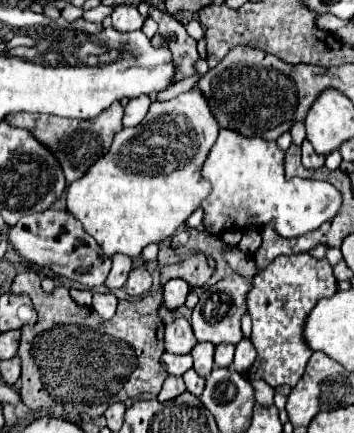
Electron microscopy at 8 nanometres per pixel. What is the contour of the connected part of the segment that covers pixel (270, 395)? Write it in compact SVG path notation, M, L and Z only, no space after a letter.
M254 381L252 385L256 389L256 403L258 405L264 405L264 407L274 405L274 389L270 385L266 385L264 381Z

